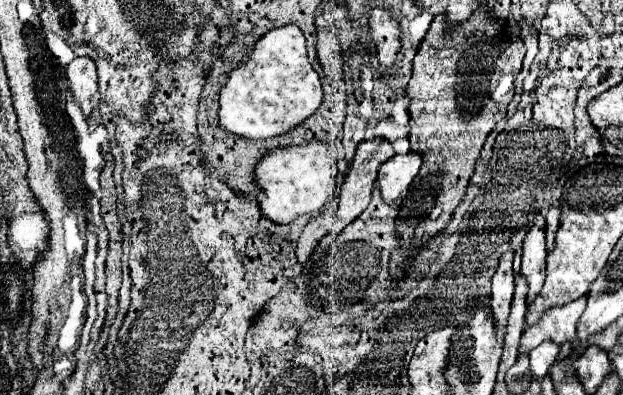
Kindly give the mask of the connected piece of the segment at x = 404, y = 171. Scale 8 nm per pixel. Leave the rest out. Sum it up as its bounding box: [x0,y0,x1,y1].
[377,152,421,204]

